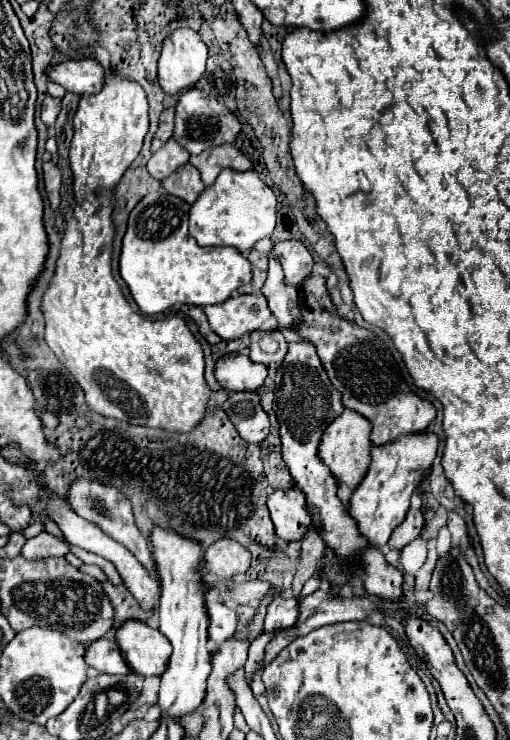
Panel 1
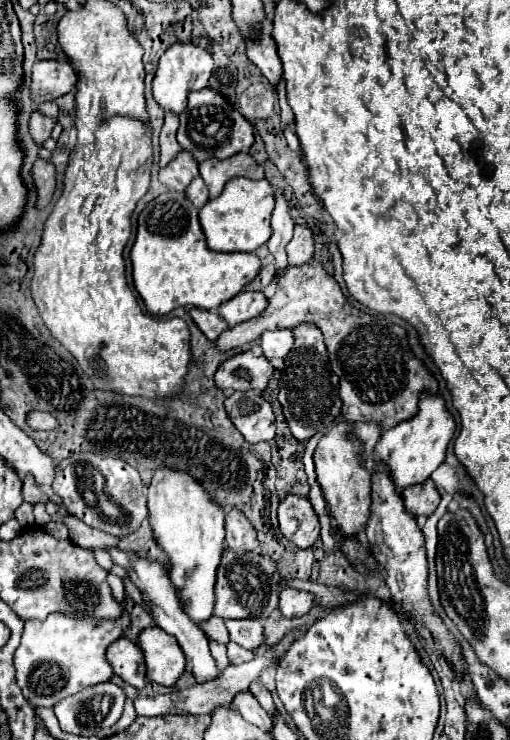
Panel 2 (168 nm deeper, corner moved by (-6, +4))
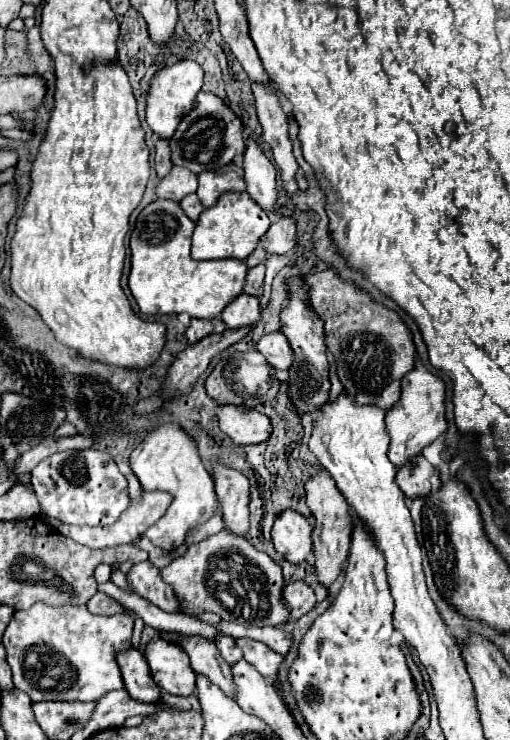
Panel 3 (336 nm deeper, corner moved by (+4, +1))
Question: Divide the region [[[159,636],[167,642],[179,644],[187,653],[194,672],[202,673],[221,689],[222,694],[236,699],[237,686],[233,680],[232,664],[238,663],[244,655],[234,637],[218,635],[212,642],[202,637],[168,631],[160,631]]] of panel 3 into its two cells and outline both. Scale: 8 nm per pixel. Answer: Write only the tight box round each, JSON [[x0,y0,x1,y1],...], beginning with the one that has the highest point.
[[159,631,237,700],[214,635,244,664]]

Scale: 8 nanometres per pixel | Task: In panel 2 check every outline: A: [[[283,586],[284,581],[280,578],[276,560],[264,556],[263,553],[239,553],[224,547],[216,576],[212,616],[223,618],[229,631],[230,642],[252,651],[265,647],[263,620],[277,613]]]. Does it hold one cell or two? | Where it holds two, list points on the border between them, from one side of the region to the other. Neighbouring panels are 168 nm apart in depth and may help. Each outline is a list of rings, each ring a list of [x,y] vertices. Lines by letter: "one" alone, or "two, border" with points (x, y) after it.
A: two, border (262, 620), (258, 617), (227, 619), (225, 621)

